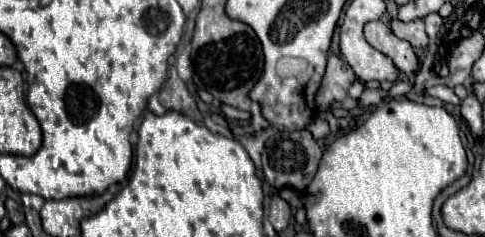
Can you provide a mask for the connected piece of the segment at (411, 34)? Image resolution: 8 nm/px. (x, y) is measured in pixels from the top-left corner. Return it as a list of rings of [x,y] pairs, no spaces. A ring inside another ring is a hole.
[[[392,19],[390,27],[392,27],[392,33],[396,33],[396,37],[408,41],[414,49],[424,49],[428,45],[428,35],[424,31],[422,19],[414,19],[410,23],[402,23],[402,21]]]

